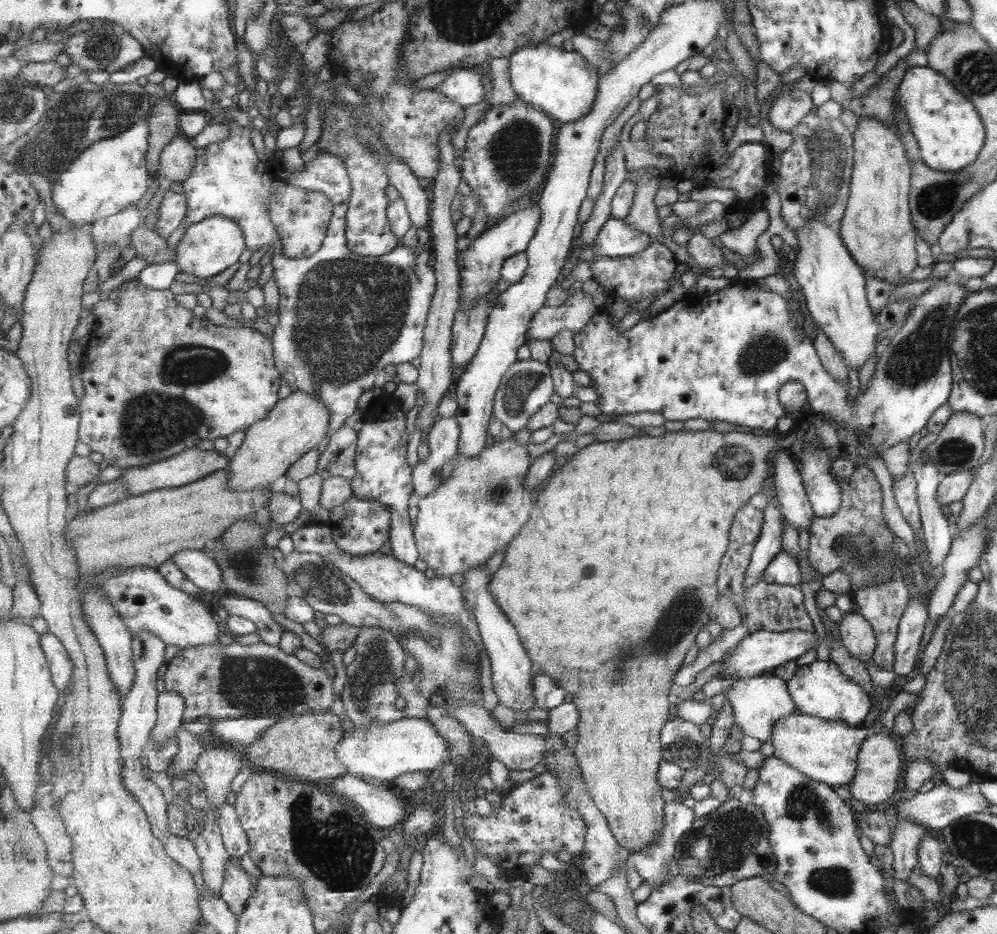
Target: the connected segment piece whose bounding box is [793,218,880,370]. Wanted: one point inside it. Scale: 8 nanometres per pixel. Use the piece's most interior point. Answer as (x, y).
(833, 286)

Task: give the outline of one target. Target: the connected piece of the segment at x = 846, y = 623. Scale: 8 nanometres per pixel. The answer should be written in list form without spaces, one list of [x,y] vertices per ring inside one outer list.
[[[855,612],[841,614],[838,622],[840,639],[848,652],[866,666],[867,660],[873,654],[876,643],[869,623]]]

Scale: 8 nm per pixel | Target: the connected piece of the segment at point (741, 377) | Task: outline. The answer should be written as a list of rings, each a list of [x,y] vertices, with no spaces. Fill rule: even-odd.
[[[948,277],[942,283],[937,283],[933,287],[929,287],[920,296],[915,297],[913,300],[913,310],[905,319],[905,324],[889,338],[889,343],[885,344],[879,349],[877,353],[877,361],[874,366],[874,372],[867,382],[867,386],[863,390],[857,391],[855,398],[851,403],[847,402],[847,384],[836,381],[820,363],[820,357],[815,354],[811,339],[807,338],[801,326],[798,326],[797,320],[791,322],[789,320],[789,312],[787,312],[787,304],[785,300],[778,294],[773,294],[768,290],[767,286],[760,287],[754,280],[737,281],[735,284],[730,284],[726,288],[717,290],[713,294],[705,296],[697,296],[695,294],[675,301],[670,307],[663,310],[660,314],[650,319],[643,319],[633,326],[632,330],[621,332],[616,324],[611,323],[611,318],[606,312],[598,312],[588,324],[583,327],[577,334],[573,336],[574,339],[574,358],[579,364],[579,369],[584,370],[590,375],[592,379],[592,388],[598,394],[598,408],[606,415],[619,415],[619,414],[637,414],[637,412],[660,412],[666,420],[689,420],[689,418],[702,418],[706,421],[721,420],[721,422],[729,422],[729,424],[736,424],[741,429],[750,430],[752,428],[761,428],[761,430],[771,430],[776,426],[776,421],[780,416],[786,414],[784,408],[778,402],[778,391],[782,384],[788,381],[799,381],[803,386],[808,396],[807,400],[810,403],[813,412],[817,415],[825,416],[835,420],[843,430],[849,432],[863,432],[867,437],[870,448],[879,453],[882,449],[889,448],[894,444],[900,443],[905,438],[911,438],[915,432],[919,432],[929,417],[948,400],[948,396],[952,390],[952,371],[950,360],[954,353],[954,345],[951,341],[952,324],[954,323],[956,312],[960,308],[960,304],[964,302],[968,296],[968,292],[959,286],[961,278]]]

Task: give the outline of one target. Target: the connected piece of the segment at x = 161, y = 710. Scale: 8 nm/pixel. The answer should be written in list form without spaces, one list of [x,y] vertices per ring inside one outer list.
[[[167,690],[160,693],[158,698],[158,721],[152,730],[152,740],[156,744],[166,744],[170,738],[178,736],[181,724],[184,722],[186,700],[179,692]]]

